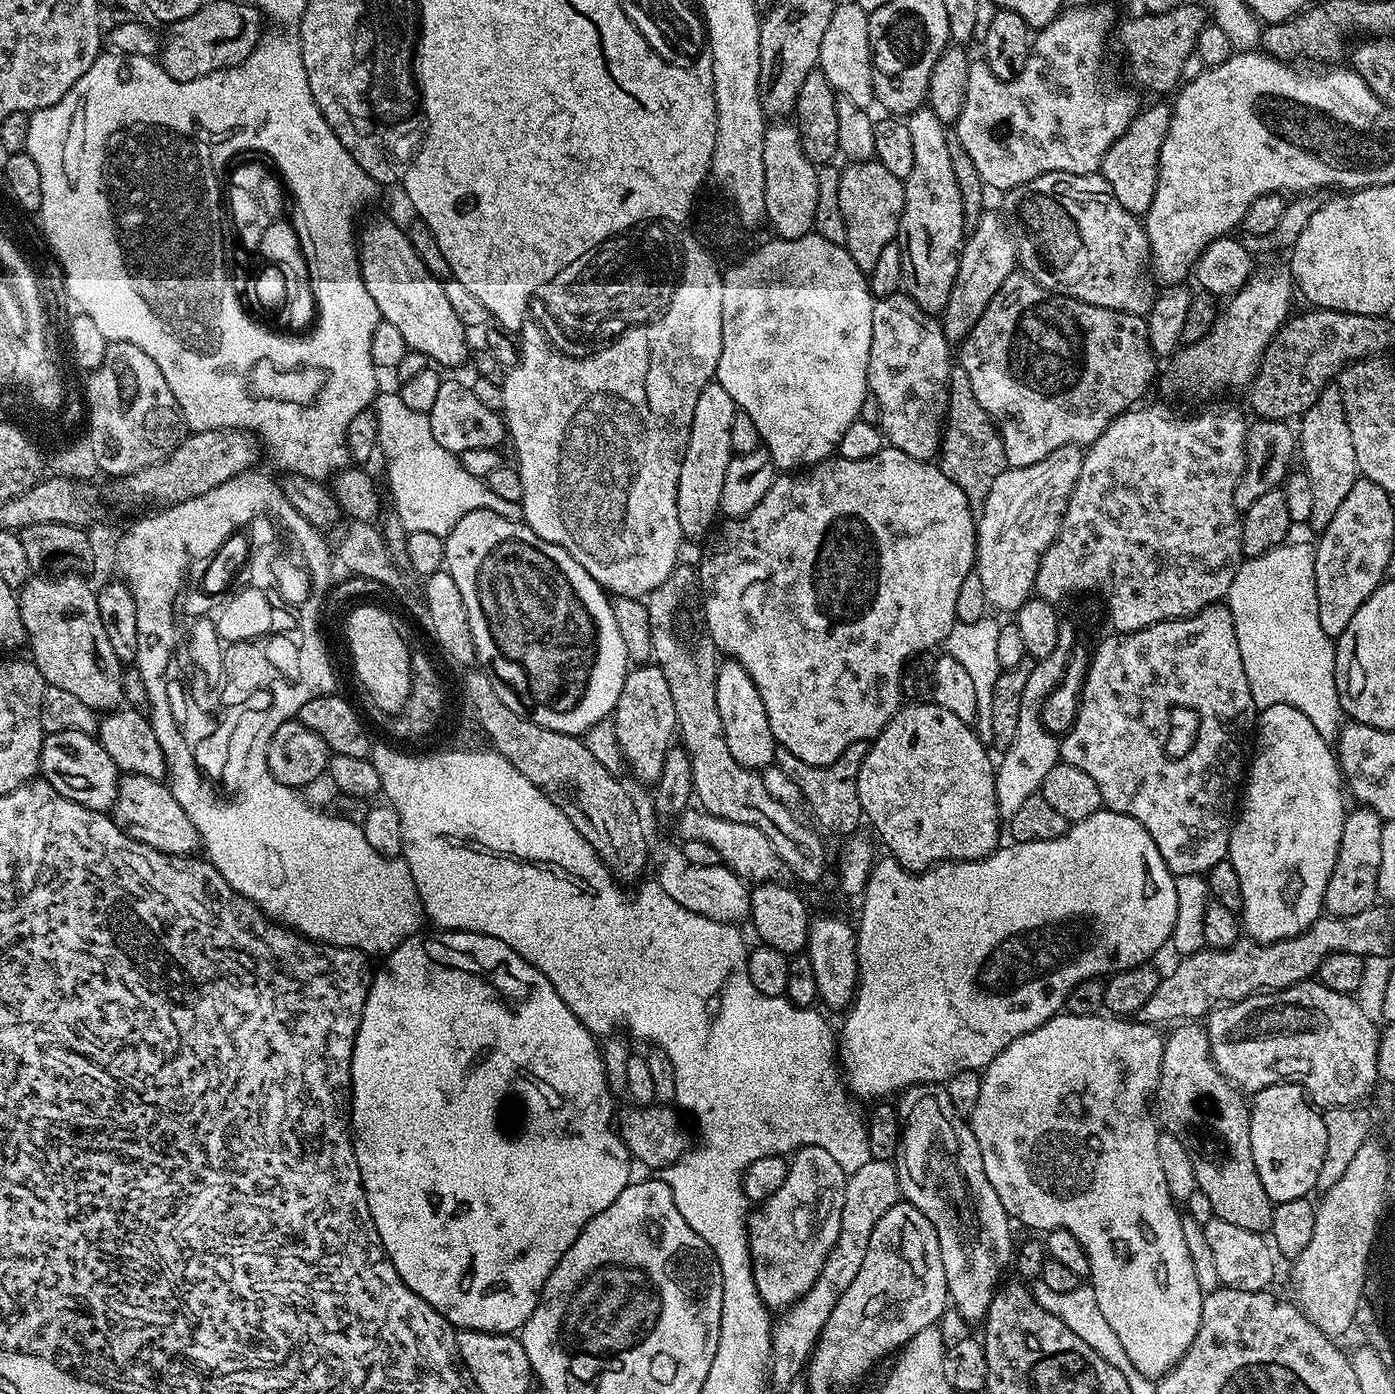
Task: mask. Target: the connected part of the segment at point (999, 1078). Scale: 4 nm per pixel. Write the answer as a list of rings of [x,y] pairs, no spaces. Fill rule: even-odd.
[[[1061,1014],[1054,1016],[1042,1026],[1038,1026],[1038,1030],[1030,1030],[1030,1034],[1022,1034],[1022,1038],[1010,1042],[1010,1046],[1006,1046],[1006,1050],[1002,1050],[1002,1054],[998,1054],[998,1058],[991,1060],[988,1067],[983,1069],[981,1076],[984,1077],[980,1080],[980,1089],[976,1092],[976,1105],[972,1108],[972,1116],[970,1115],[974,1138],[978,1138],[978,1150],[982,1150],[982,1166],[986,1166],[986,1178],[990,1178],[990,1186],[994,1186],[994,1194],[998,1194],[998,1202],[1002,1202],[1002,1206],[1008,1211],[1009,1217],[1016,1219],[1017,1216],[1026,1227],[1037,1228],[1040,1231],[1037,1233],[1047,1234],[1056,1228],[1061,1228],[1062,1230],[1070,1230],[1070,1234],[1074,1234],[1074,1238],[1078,1238],[1078,1242],[1082,1242],[1082,1250],[1086,1250],[1086,1258],[1090,1262],[1090,1287],[1094,1290],[1094,1298],[1098,1298],[1098,1307],[1102,1309],[1102,1315],[1106,1317],[1106,1322],[1110,1322],[1114,1334],[1118,1334],[1118,1338],[1126,1350],[1126,1355],[1130,1357],[1130,1362],[1134,1362],[1134,1370],[1153,1378],[1165,1376],[1184,1357],[1186,1350],[1190,1350],[1190,1342],[1194,1342],[1194,1334],[1198,1334],[1198,1326],[1202,1318],[1202,1302],[1205,1298],[1205,1293],[1201,1292],[1198,1286],[1198,1278],[1194,1278],[1194,1262],[1190,1262],[1190,1250],[1186,1250],[1186,1238],[1182,1238],[1181,1209],[1176,1209],[1179,1208],[1177,1201],[1173,1200],[1166,1190],[1166,1177],[1162,1174],[1162,1166],[1158,1162],[1158,1138],[1161,1129],[1158,1127],[1158,1120],[1154,1115],[1150,1097],[1155,1093],[1162,1070],[1162,1054],[1164,1053],[1166,1036],[1163,1031],[1160,1033],[1160,1030],[1155,1024],[1143,1024],[1135,1018],[1121,1018],[1111,1014],[1097,1014],[1094,1016]]]

